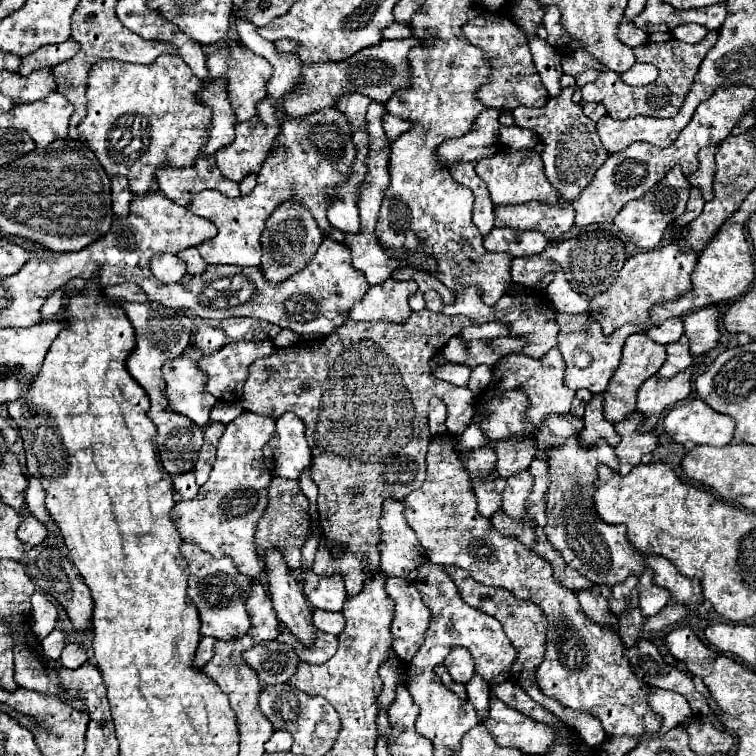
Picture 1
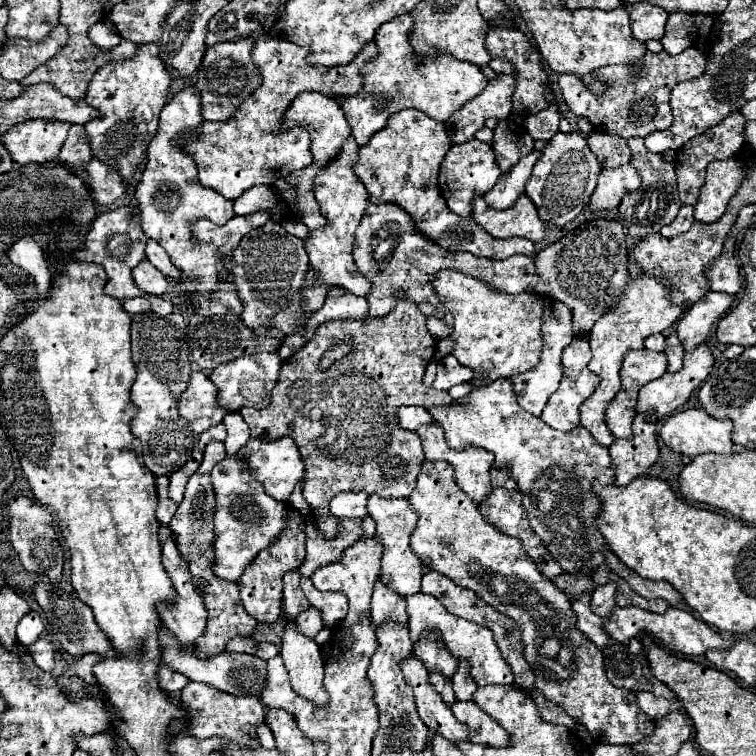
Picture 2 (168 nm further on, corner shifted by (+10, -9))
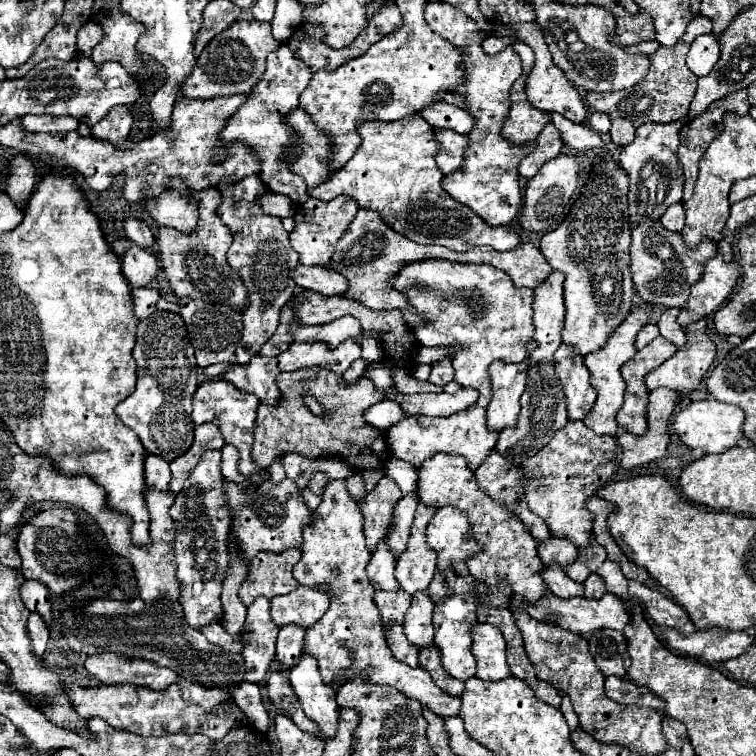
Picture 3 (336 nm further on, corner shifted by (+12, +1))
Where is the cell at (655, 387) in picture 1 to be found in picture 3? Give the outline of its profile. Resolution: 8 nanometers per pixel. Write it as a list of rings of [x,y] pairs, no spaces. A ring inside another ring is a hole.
[[[700,319],[696,323],[690,323],[686,327],[686,335],[688,335],[688,341],[684,347],[680,347],[668,361],[664,361],[656,371],[650,371],[646,375],[646,387],[652,391],[656,387],[668,387],[668,389],[674,389],[682,395],[688,395],[690,391],[694,391],[700,381],[704,379],[706,371],[710,369],[714,357],[716,357],[716,345],[714,341],[706,335],[706,319]]]

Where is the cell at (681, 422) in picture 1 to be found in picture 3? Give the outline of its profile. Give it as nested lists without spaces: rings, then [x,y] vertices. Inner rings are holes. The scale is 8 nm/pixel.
[[[704,399],[694,401],[686,405],[680,413],[674,415],[674,433],[688,445],[688,447],[700,447],[706,453],[724,453],[738,445],[738,441],[744,437],[742,423],[744,423],[744,411],[740,407],[720,403],[716,399]]]

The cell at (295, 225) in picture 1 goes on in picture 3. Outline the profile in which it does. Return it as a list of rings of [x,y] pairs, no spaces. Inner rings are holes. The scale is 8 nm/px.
[[[248,175],[240,179],[240,183],[218,185],[222,201],[216,209],[216,215],[234,235],[234,243],[228,249],[228,265],[240,275],[248,289],[250,303],[244,309],[244,331],[242,339],[236,347],[236,363],[248,365],[254,355],[262,349],[262,345],[272,337],[278,327],[278,313],[282,305],[292,299],[296,283],[290,273],[298,263],[298,253],[292,249],[288,241],[288,231],[282,227],[282,219],[266,215],[260,205],[260,195],[268,189],[258,175]]]

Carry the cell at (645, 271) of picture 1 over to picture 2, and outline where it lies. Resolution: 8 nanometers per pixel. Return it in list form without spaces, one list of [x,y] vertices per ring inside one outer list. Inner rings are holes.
[[[634,273],[628,277],[628,285],[622,291],[620,301],[594,323],[594,327],[588,335],[590,349],[592,349],[590,371],[594,371],[600,377],[600,385],[582,403],[580,425],[586,427],[602,447],[610,447],[614,441],[614,435],[608,431],[608,427],[604,423],[604,409],[620,387],[620,375],[618,373],[620,373],[624,353],[628,349],[644,349],[644,339],[648,335],[666,333],[684,313],[686,313],[686,305],[672,303],[670,285],[664,279],[658,279],[658,277],[646,275],[646,273]]]

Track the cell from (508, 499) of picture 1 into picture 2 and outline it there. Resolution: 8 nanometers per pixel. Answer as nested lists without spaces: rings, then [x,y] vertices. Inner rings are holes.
[[[492,467],[490,471],[490,477],[492,477],[492,487],[506,487],[506,489],[516,489],[516,481],[508,475],[508,471],[502,471],[502,469],[496,469]]]

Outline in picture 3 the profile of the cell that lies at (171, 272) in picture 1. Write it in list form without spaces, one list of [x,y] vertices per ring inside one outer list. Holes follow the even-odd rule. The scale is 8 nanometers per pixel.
[[[130,247],[122,255],[122,275],[132,287],[146,287],[158,273],[158,259],[150,249]]]

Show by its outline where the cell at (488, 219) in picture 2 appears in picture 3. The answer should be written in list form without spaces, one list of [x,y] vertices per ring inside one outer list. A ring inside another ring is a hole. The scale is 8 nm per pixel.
[[[428,1],[424,9],[426,23],[444,39],[448,39],[460,53],[466,69],[466,77],[460,85],[452,89],[464,97],[466,111],[474,117],[474,127],[468,133],[468,147],[464,153],[464,163],[458,171],[444,175],[442,187],[444,191],[458,203],[470,207],[476,215],[480,215],[488,225],[508,225],[516,219],[522,209],[522,195],[518,185],[518,165],[526,157],[526,149],[534,151],[536,143],[528,145],[512,145],[500,135],[504,125],[504,117],[510,109],[508,89],[522,75],[522,61],[514,47],[500,51],[498,55],[486,55],[482,48],[483,31],[470,17],[464,17],[460,9],[454,9],[448,3]]]

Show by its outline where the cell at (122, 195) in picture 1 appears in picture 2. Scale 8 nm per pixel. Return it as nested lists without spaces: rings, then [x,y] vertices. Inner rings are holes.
[[[92,159],[86,171],[88,171],[88,185],[94,191],[94,199],[100,205],[112,205],[118,197],[124,195],[126,185],[118,183],[118,175],[110,175],[110,171],[106,171],[106,167],[98,163],[98,159]]]

